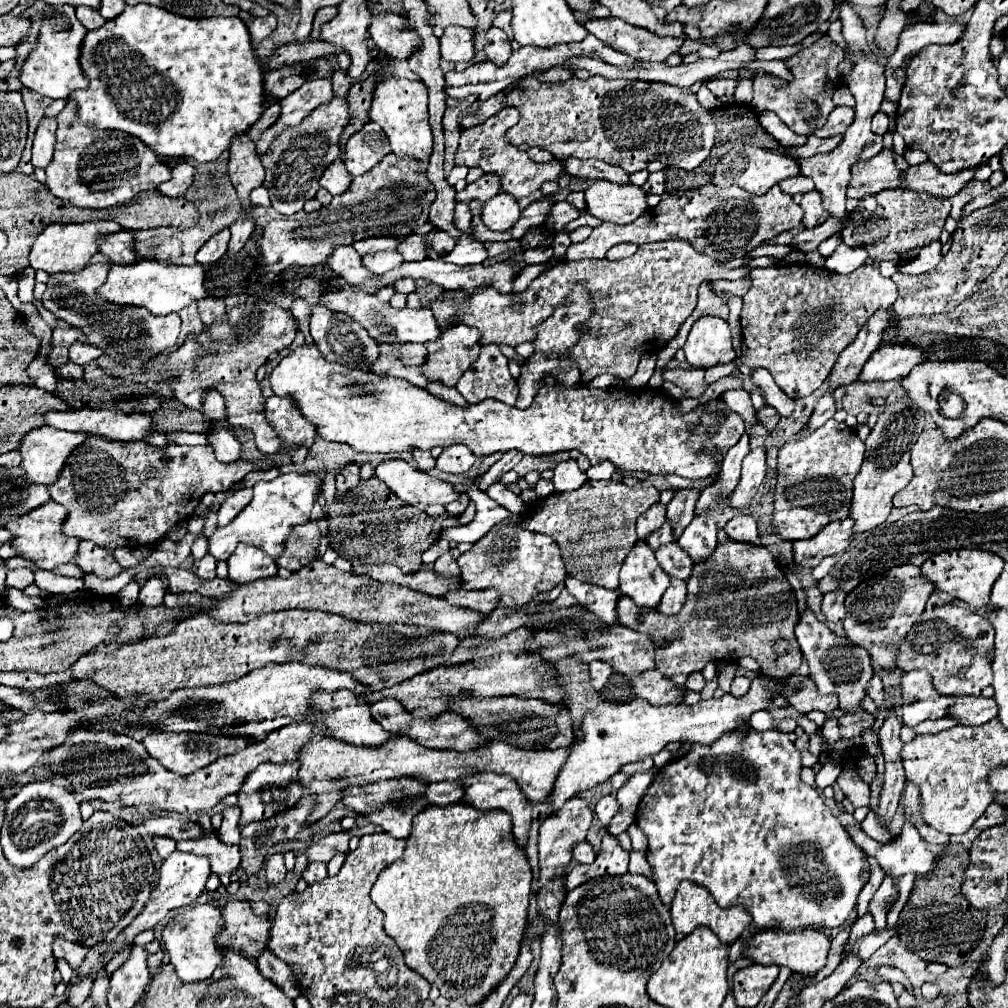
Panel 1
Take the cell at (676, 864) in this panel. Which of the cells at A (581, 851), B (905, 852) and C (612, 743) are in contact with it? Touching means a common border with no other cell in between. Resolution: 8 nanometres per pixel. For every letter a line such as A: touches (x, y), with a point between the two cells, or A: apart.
A: apart
B: touches (856, 844)
C: touches (715, 739)

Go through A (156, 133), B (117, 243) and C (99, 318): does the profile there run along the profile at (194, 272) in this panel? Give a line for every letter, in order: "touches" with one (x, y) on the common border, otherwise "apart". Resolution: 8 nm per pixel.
A: apart
B: touches (123, 264)
C: touches (127, 305)

